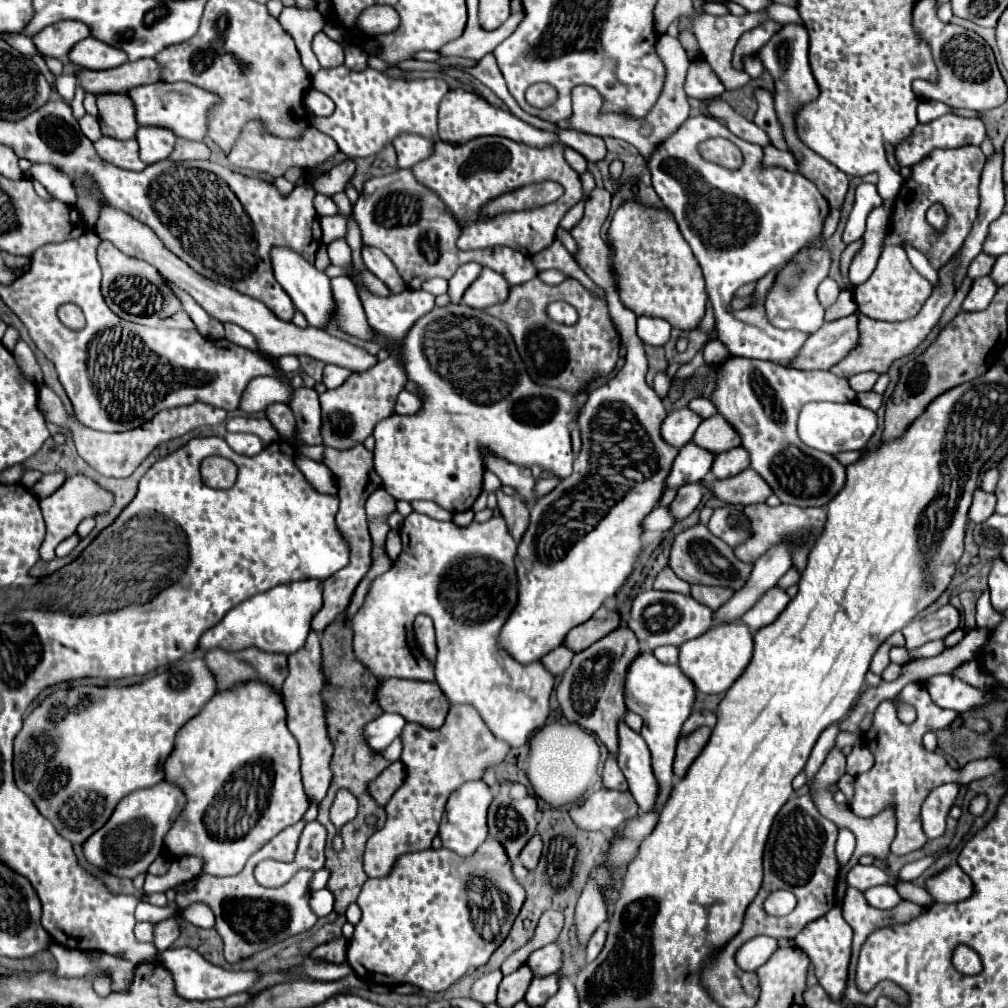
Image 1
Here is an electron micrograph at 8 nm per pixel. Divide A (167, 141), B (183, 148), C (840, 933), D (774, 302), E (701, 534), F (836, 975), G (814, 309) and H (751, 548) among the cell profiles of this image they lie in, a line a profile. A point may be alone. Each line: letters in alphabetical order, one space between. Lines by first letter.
A
B
C F
D G
E
H

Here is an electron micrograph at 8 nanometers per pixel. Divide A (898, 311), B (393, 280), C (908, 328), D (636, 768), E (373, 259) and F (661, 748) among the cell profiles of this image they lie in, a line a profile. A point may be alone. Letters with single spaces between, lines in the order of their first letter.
A
B E
C
D
F

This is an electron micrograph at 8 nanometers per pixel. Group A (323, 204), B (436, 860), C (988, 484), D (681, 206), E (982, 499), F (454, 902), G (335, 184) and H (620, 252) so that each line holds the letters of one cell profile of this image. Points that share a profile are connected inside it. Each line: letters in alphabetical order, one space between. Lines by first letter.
A
B F
C
D
E
G
H

